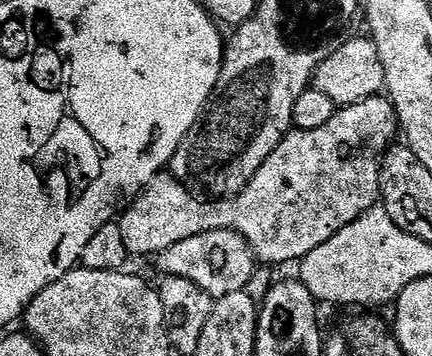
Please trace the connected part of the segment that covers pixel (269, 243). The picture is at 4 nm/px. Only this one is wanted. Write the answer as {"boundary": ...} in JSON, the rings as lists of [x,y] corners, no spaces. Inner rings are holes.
{"boundary":[[[377,95],[359,101],[357,105],[337,108],[325,126],[285,133],[280,146],[266,159],[266,163],[262,163],[262,167],[258,167],[250,183],[246,183],[243,191],[235,197],[201,199],[189,192],[175,177],[161,171],[149,185],[131,198],[130,204],[119,214],[118,226],[125,251],[133,258],[151,258],[166,251],[166,247],[174,247],[174,243],[182,243],[182,239],[194,239],[194,235],[202,235],[206,231],[229,229],[244,239],[253,258],[265,266],[277,267],[287,261],[299,262],[300,258],[314,251],[314,247],[322,247],[326,239],[342,231],[342,227],[354,223],[354,219],[377,204],[378,153],[372,149],[383,151],[397,137],[398,126],[392,102],[387,96]]]}

